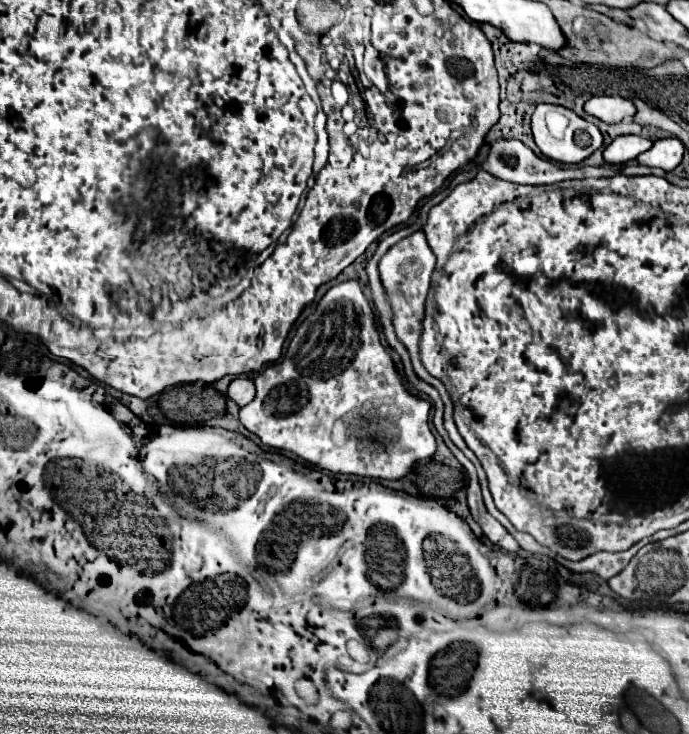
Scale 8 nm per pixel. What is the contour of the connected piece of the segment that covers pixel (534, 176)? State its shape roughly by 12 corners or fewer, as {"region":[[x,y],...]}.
{"region":[[510,138],[481,167],[516,184],[622,174],[612,166],[558,166]]}

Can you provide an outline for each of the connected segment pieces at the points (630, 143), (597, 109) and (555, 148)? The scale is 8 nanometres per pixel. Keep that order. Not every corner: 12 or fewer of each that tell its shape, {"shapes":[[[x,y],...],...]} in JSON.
{"shapes":[[[618,136],[604,150],[610,164],[624,164],[650,150],[652,140]],[[592,96],[584,110],[604,122],[630,120],[632,100]],[[538,104],[532,134],[546,158],[580,164],[602,132],[576,112]]]}

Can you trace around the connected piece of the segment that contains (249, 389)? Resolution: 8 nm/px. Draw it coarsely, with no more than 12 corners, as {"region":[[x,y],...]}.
{"region":[[234,378],[228,396],[238,406],[254,400],[252,378]]}

